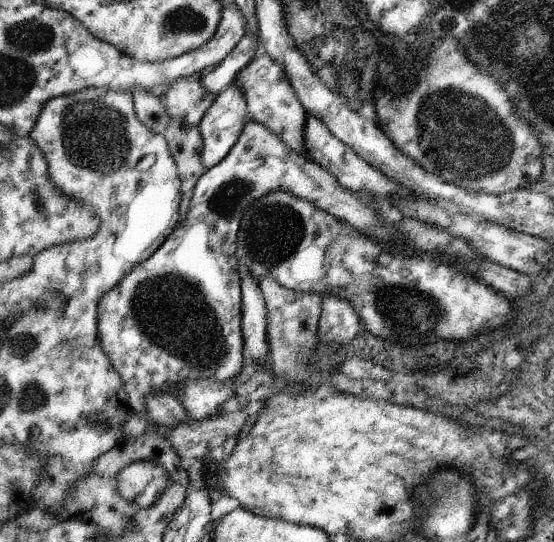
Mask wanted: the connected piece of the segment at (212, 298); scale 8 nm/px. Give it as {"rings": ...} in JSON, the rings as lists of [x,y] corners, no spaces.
{"rings":[[[248,119],[244,129],[228,151],[226,157],[207,169],[196,186],[191,208],[187,217],[175,228],[175,233],[158,250],[158,253],[134,268],[122,279],[99,305],[100,339],[104,351],[123,375],[131,406],[144,415],[149,415],[146,399],[153,394],[174,392],[190,379],[209,378],[216,381],[232,381],[242,369],[242,311],[240,311],[240,275],[236,255],[236,233],[244,210],[252,202],[258,201],[275,191],[288,192],[300,199],[315,203],[316,207],[327,211],[342,222],[350,223],[358,233],[370,241],[378,241],[400,251],[400,233],[395,223],[382,225],[378,213],[360,199],[352,195],[336,176],[319,163],[314,163],[304,154],[294,151],[278,134],[264,124]]]}

